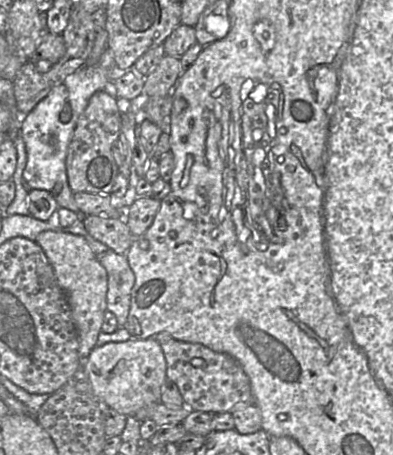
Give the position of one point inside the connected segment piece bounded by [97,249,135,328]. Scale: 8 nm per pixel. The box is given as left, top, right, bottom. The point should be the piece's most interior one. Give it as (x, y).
(120, 277)

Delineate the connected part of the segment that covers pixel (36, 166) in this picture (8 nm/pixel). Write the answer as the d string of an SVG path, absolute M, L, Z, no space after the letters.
M111 49L104 51L97 65L87 65L78 68L68 75L62 83L55 86L26 116L22 117L21 135L25 144L27 155L26 166L23 170L23 180L30 189L46 190L56 200L59 207L66 208L83 216L74 200L74 192L69 187L66 173L66 157L69 143L72 139L76 122L83 113L91 96L97 92L111 88L114 76L120 73L116 69L113 52Z

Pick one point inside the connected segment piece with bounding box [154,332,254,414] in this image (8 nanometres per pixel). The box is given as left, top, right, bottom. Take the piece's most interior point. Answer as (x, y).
(209, 381)

